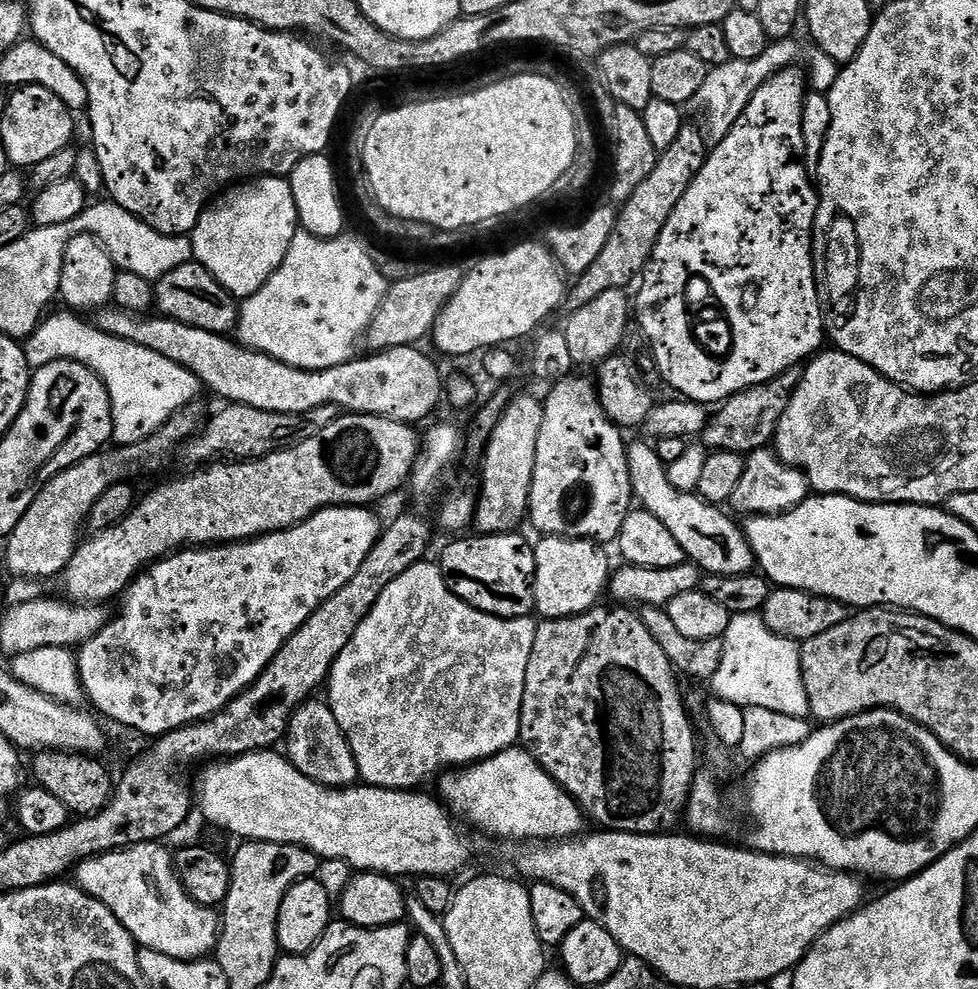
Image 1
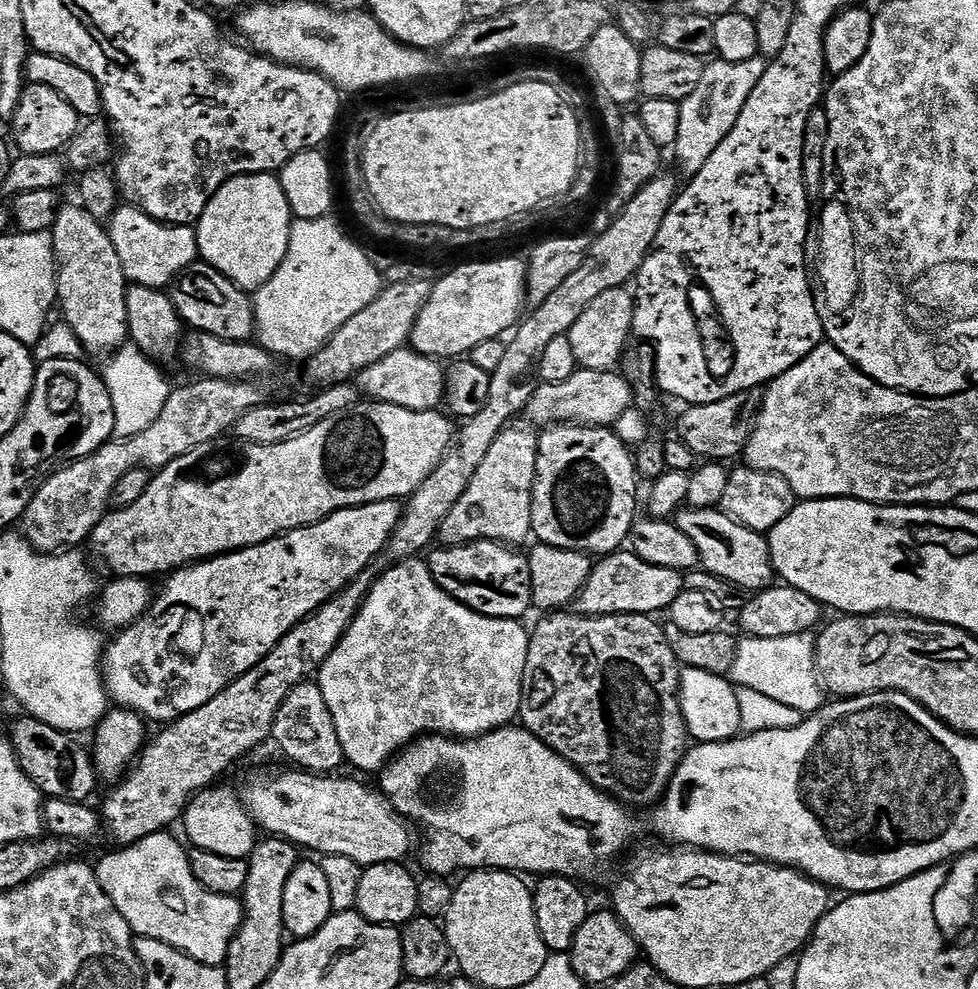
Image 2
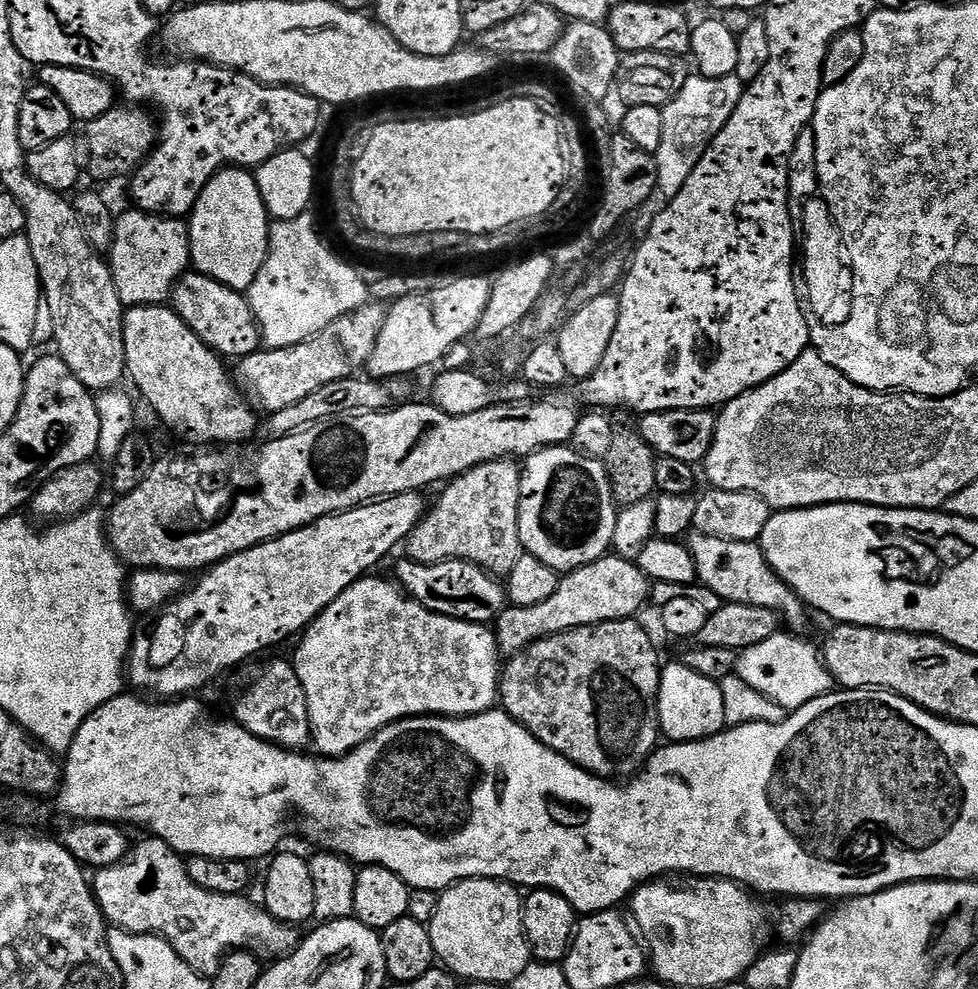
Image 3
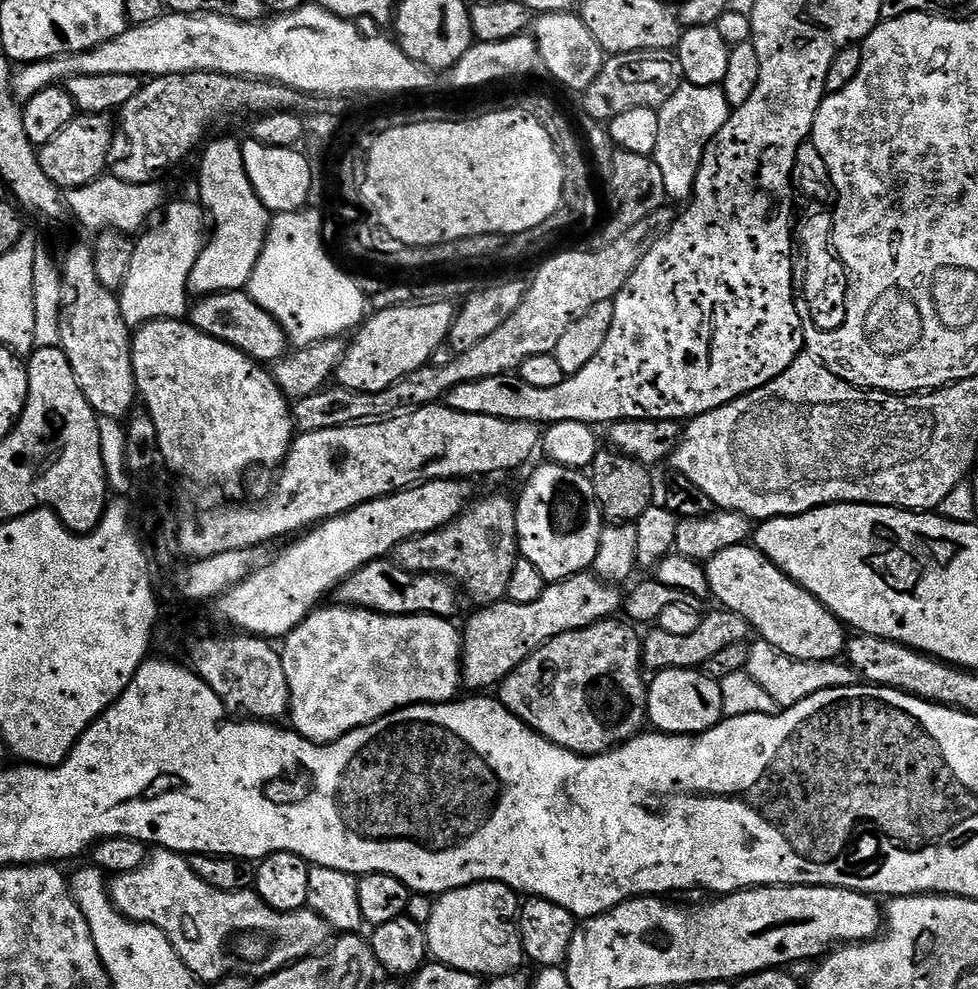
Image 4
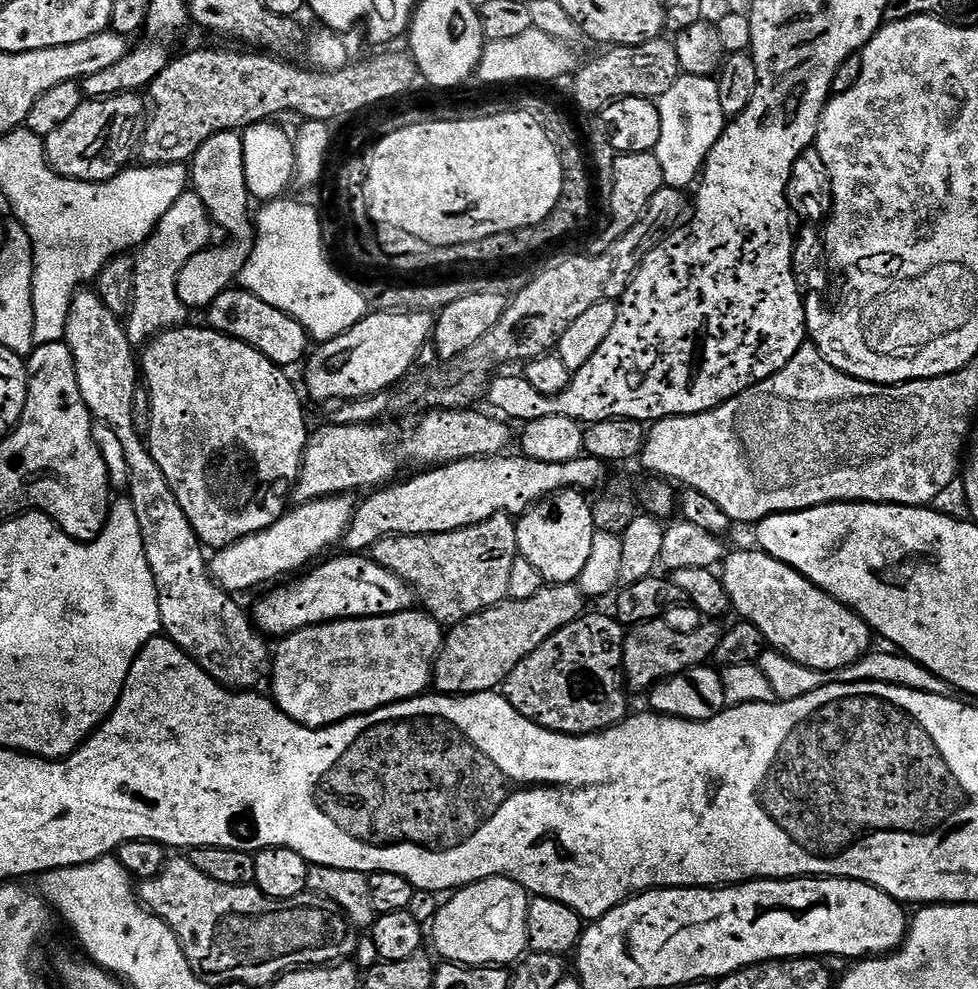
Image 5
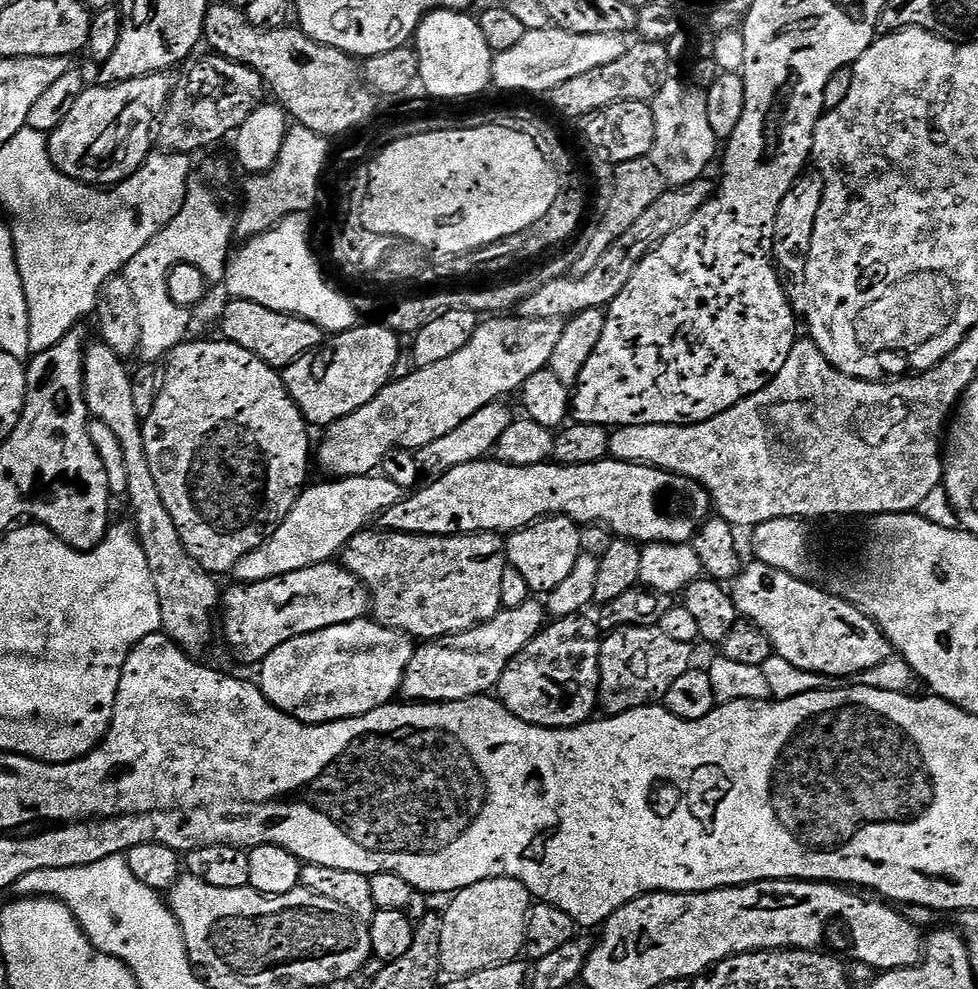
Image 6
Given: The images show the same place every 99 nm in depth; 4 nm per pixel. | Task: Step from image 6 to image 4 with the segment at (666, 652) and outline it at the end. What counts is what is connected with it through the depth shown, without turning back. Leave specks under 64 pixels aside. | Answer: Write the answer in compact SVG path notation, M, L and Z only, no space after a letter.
M727 610L715 611L689 632L667 632L664 628L658 628L660 626L653 627L653 632L649 636L645 635L640 645L643 667L653 673L665 671L667 668L700 670L714 654L721 653L726 646L742 644L749 639L747 636L750 636L750 629L742 614L734 614Z

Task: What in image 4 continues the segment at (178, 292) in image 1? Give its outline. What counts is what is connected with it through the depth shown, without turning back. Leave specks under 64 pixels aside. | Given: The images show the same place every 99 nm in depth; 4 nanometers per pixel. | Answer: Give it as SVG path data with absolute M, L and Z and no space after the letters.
M247 291L216 292L213 296L199 297L195 303L190 308L190 322L198 331L242 350L250 359L259 360L261 365L271 365L289 351L288 335L280 323L262 310L262 306L255 304Z

